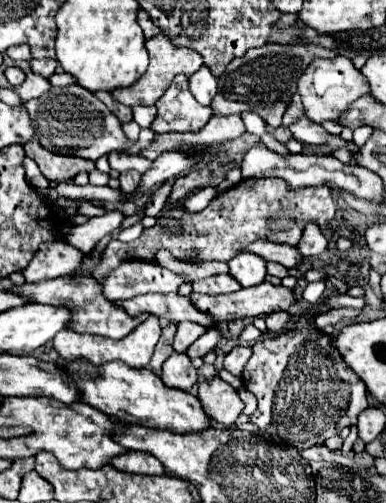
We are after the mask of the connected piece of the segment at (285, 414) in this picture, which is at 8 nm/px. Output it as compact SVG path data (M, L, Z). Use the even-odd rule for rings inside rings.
M321 302L317 310L301 312L295 324L287 326L281 334L257 340L253 356L243 370L243 386L259 400L251 422L297 450L337 436L345 426L353 426L359 412L369 406L367 388L361 378L343 362L331 336L311 324L313 316L327 310Z

